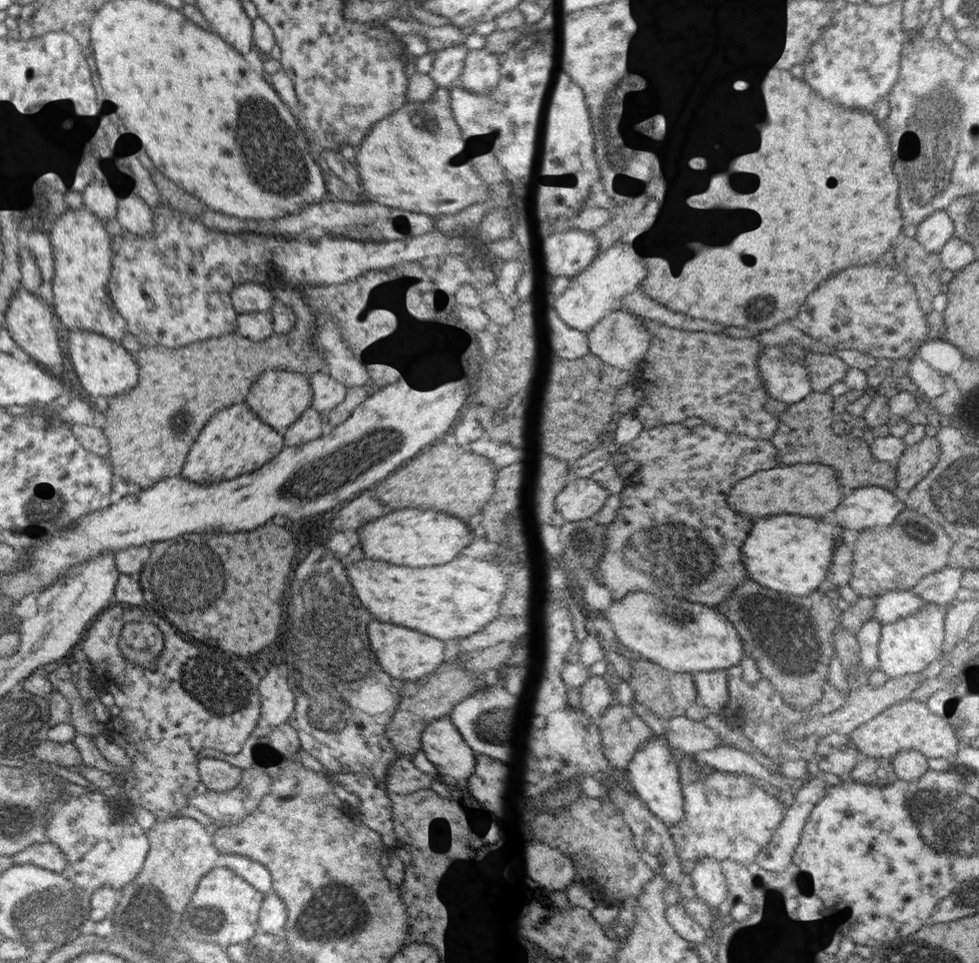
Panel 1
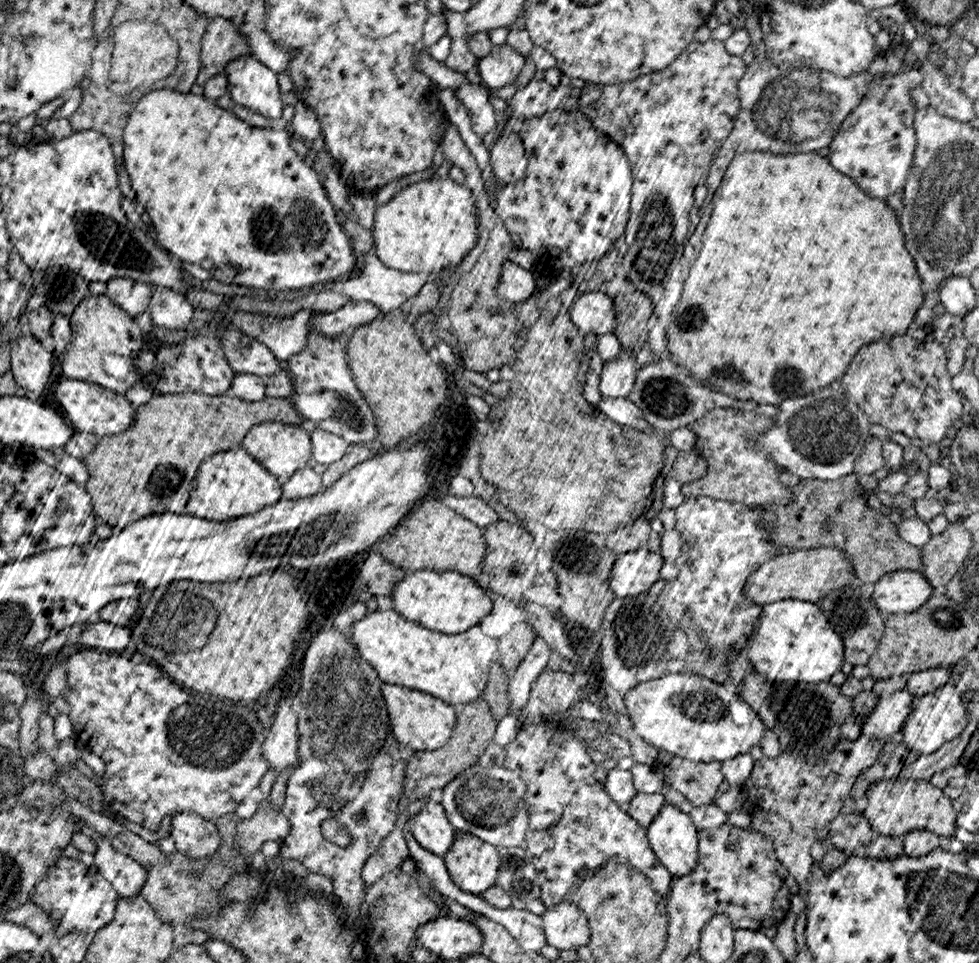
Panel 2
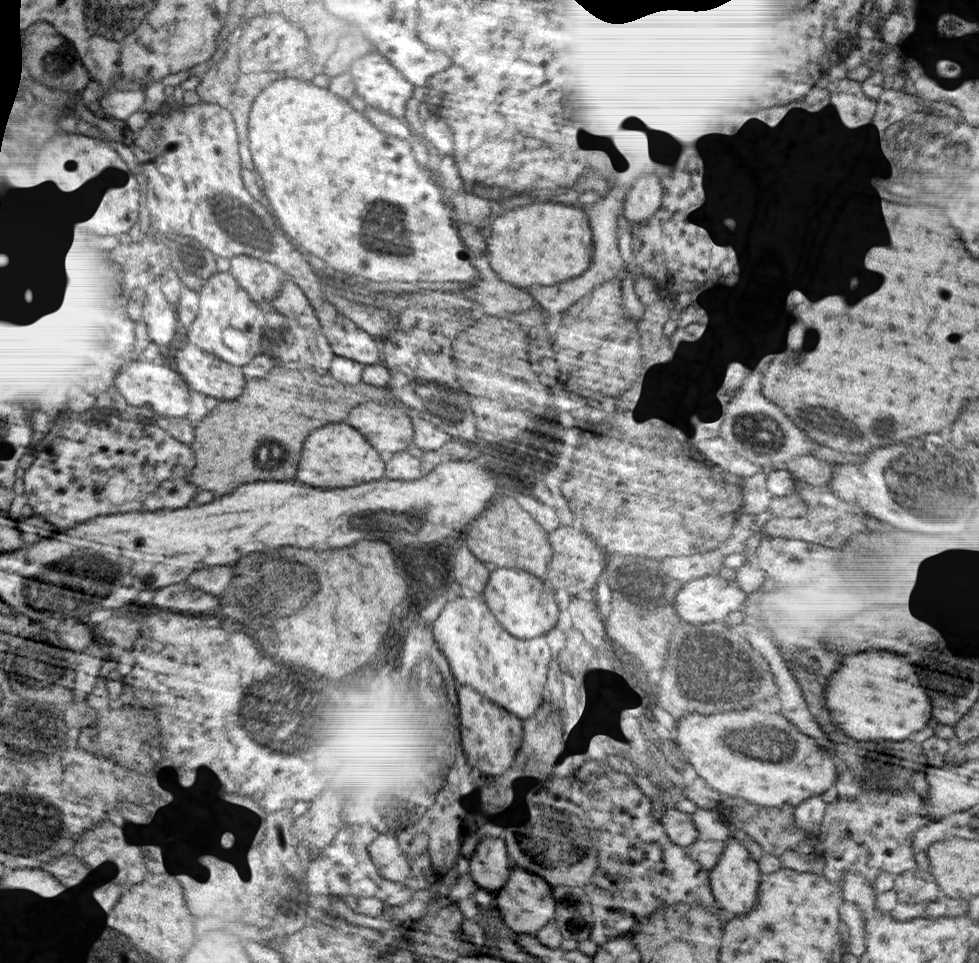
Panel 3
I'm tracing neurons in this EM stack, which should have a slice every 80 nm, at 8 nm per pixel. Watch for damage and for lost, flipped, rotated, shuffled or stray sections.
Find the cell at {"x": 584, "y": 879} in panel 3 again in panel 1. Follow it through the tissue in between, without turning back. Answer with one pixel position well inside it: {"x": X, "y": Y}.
{"x": 495, "y": 726}

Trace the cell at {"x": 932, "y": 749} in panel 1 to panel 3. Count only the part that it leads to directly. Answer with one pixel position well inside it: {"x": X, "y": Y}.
{"x": 962, "y": 869}

